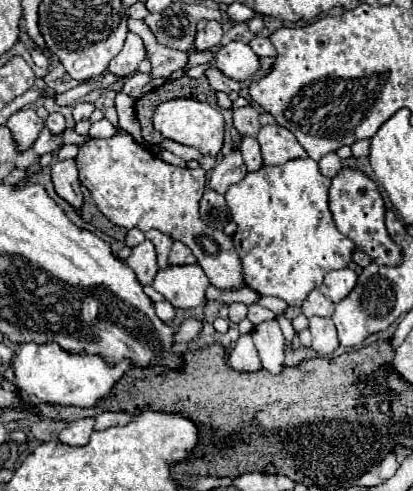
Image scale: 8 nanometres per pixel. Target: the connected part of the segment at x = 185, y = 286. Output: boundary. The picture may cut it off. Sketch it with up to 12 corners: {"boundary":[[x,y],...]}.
{"boundary":[[168,265],[152,287],[176,309],[204,301],[200,265]]}

